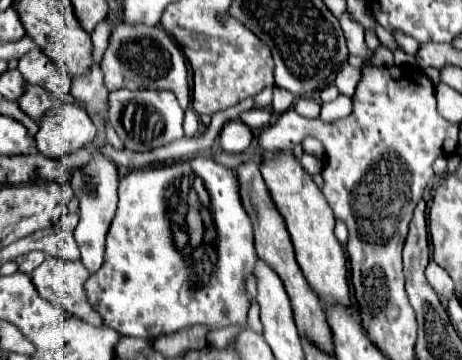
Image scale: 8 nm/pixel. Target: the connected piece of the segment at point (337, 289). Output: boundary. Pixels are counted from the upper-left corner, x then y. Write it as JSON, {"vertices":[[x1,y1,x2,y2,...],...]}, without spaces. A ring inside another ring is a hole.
{"vertices":[[280,150,272,156,264,156,260,160,260,172,270,192,270,198,274,200,278,212,286,222,296,250,296,262,300,264,304,278,308,280,312,290,316,290,316,294,324,298,326,304,350,306,352,302,346,278,348,262,340,242,334,236,334,214,326,204,322,190,314,184,312,176,300,166,300,160,294,156,292,150]]}

